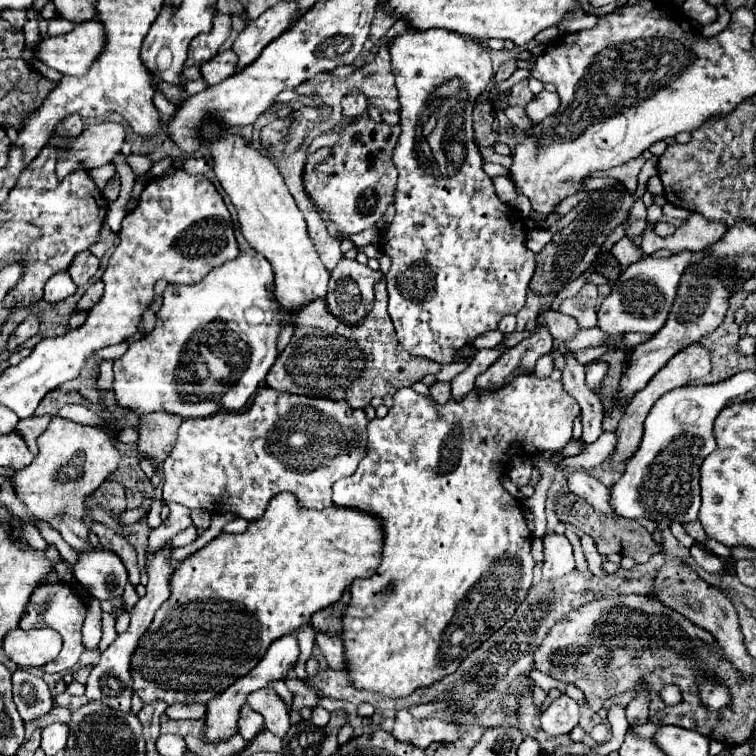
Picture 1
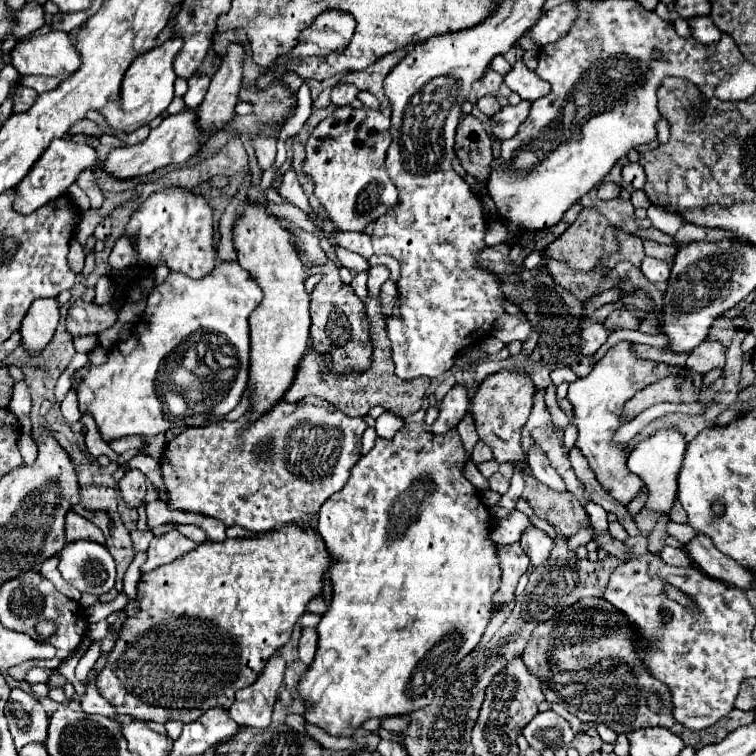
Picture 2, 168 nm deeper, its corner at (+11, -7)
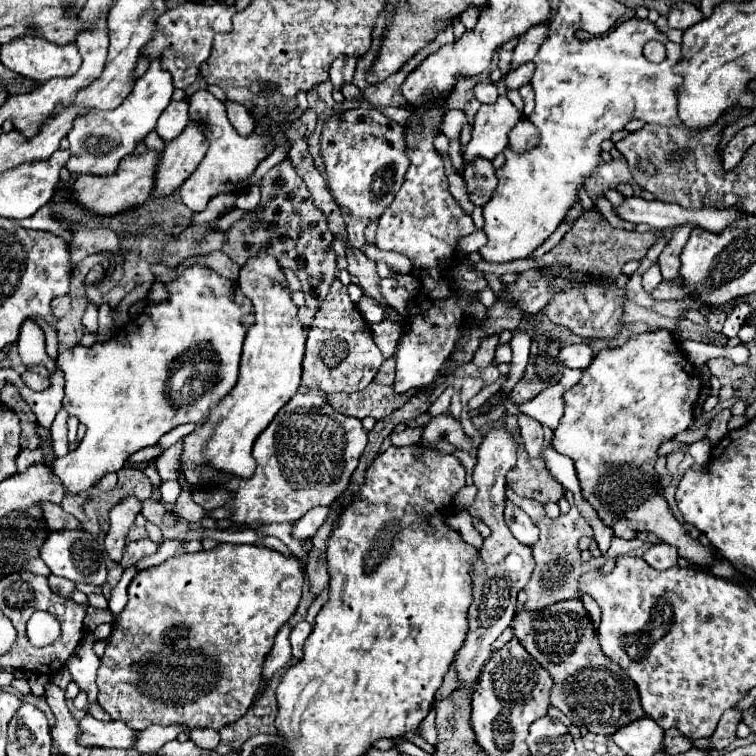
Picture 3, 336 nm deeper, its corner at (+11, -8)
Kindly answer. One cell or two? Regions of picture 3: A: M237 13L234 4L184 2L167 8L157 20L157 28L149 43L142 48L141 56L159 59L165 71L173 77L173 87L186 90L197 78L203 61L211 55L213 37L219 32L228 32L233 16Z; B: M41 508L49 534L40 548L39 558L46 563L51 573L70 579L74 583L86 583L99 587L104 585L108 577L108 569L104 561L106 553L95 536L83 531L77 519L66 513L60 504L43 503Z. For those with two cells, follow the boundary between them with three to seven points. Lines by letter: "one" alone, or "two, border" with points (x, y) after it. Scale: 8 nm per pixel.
A: one
B: two, border (80, 528), (66, 528), (49, 532)

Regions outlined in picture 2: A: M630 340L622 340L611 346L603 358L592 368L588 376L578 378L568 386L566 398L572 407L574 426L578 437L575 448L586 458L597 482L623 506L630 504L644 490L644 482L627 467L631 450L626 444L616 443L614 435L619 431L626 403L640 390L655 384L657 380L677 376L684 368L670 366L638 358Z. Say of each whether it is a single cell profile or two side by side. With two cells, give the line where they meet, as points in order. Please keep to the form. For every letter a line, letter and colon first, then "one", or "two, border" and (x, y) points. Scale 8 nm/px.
A: one

